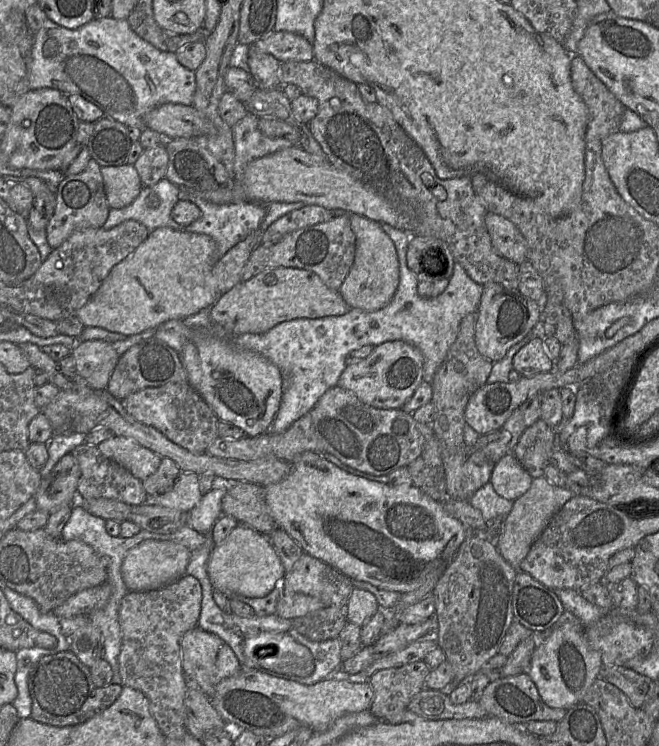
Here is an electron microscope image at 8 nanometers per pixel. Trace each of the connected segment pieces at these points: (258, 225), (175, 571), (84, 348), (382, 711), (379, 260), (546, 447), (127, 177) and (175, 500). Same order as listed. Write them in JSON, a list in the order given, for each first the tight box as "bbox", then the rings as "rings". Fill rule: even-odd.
[{"bbox":[179,189,304,259],"rings":[[[181,189],[181,194],[185,196],[184,200],[191,201],[200,209],[201,215],[196,221],[189,225],[179,225],[184,227],[185,231],[203,233],[212,237],[216,243],[218,259],[223,257],[229,249],[250,233],[257,230],[261,230],[263,233],[270,224],[281,216],[304,206],[304,204],[300,202],[276,202],[267,206],[262,206],[254,202],[215,204],[185,189]]]},{"bbox":[122,540,191,592],"rings":[[[146,540],[128,551],[122,567],[122,578],[129,592],[160,589],[186,574],[191,551],[183,545],[163,540]]]},{"bbox":[72,340,120,391],"rings":[[[103,340],[77,341],[72,347],[72,355],[75,358],[76,372],[87,381],[89,387],[97,391],[106,390],[120,358],[112,343]]]},{"bbox":[368,660,430,720],"rings":[[[421,660],[375,672],[368,679],[374,692],[371,714],[378,720],[390,720],[407,710],[412,698],[424,689],[430,671]]]},{"bbox":[339,215,399,311],"rings":[[[349,215],[356,238],[353,265],[343,281],[339,293],[351,309],[377,311],[389,304],[399,284],[399,260],[393,241],[380,223],[359,215]]]},{"bbox":[512,418,554,479],"rings":[[[540,418],[524,430],[512,454],[534,479],[544,476],[548,457],[553,449],[554,429]]]},{"bbox":[101,164,143,209],"rings":[[[132,164],[101,167],[104,190],[110,209],[120,209],[131,204],[143,185]]]},{"bbox":[150,472,203,513],"rings":[[[181,472],[171,489],[150,498],[150,501],[167,508],[189,513],[203,496],[200,492],[199,477],[194,472]]]}]

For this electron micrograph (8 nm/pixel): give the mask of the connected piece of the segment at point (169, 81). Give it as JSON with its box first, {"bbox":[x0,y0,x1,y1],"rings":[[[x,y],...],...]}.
{"bbox":[27,16,196,127],"rings":[[[112,16],[94,18],[77,28],[62,27],[48,18],[33,35],[30,60],[27,65],[30,90],[51,88],[65,95],[79,94],[87,101],[99,107],[104,116],[112,118],[127,127],[144,126],[144,116],[152,109],[166,103],[193,105],[196,90],[195,71],[181,65],[176,53],[157,49],[140,38],[131,28],[127,19],[115,19]]]}

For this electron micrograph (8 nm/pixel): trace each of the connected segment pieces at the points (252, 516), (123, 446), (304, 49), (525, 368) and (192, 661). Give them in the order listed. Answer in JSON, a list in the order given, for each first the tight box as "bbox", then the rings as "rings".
[{"bbox":[222,482,278,536],"rings":[[[231,482],[222,498],[222,515],[234,518],[239,524],[244,524],[262,535],[270,536],[278,527],[267,507],[265,487],[248,482]]]},{"bbox":[96,435,162,480],"rings":[[[114,435],[96,447],[104,456],[114,460],[140,480],[153,474],[162,460],[157,453],[124,436]]]},{"bbox":[249,31,314,63],"rings":[[[273,31],[249,47],[273,55],[280,63],[314,60],[313,44],[302,35],[293,32]]]},{"bbox":[513,338,555,377],"rings":[[[533,338],[524,345],[513,358],[513,369],[523,377],[530,377],[552,370],[555,362],[551,360],[542,338]]]},{"bbox":[180,626,242,698],"rings":[[[198,626],[183,635],[180,648],[182,667],[189,683],[197,686],[209,698],[213,697],[219,682],[242,671],[230,646],[217,635],[206,632]]]}]

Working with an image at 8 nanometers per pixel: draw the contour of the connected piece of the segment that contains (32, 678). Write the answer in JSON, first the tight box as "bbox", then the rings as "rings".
{"bbox":[28,650,123,727],"rings":[[[71,650],[45,655],[31,664],[28,676],[31,719],[55,727],[75,726],[86,722],[111,706],[120,696],[123,685],[114,683],[97,687],[91,670]]]}

